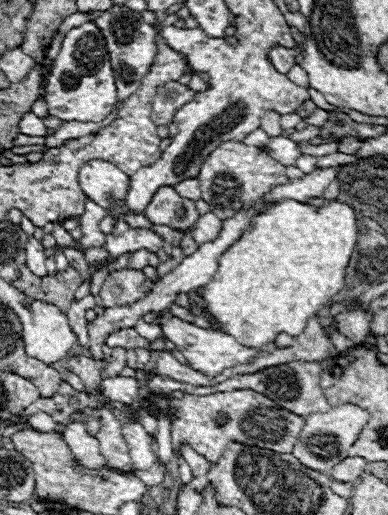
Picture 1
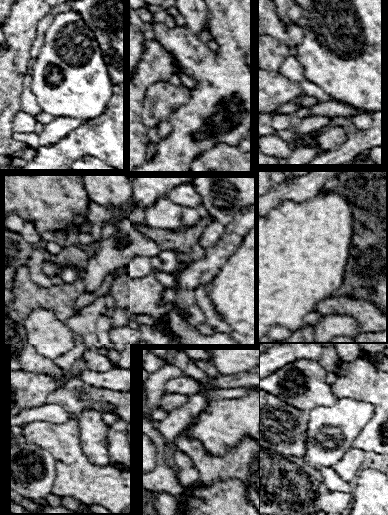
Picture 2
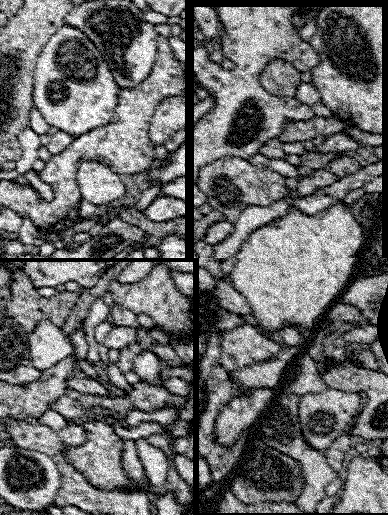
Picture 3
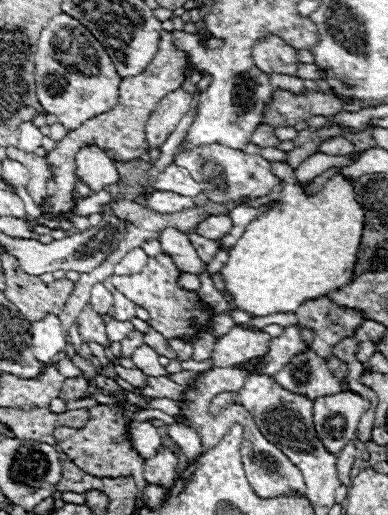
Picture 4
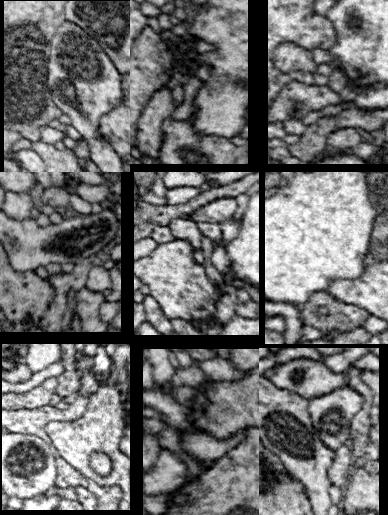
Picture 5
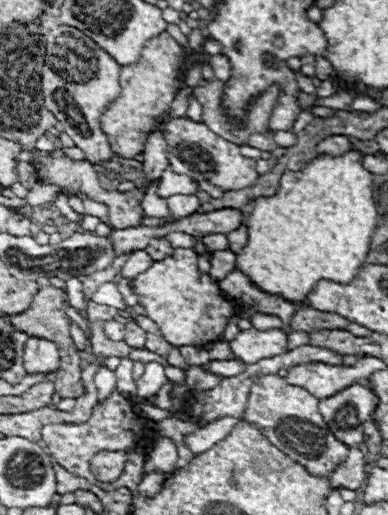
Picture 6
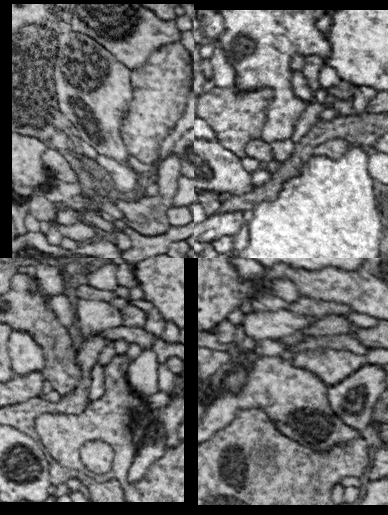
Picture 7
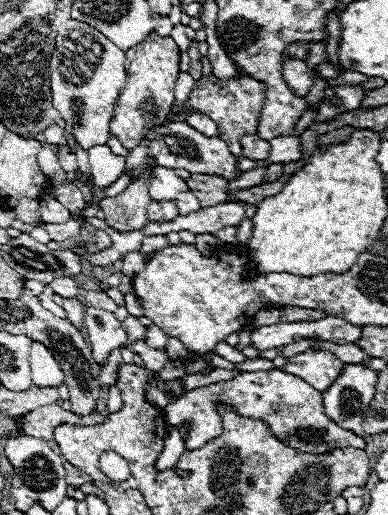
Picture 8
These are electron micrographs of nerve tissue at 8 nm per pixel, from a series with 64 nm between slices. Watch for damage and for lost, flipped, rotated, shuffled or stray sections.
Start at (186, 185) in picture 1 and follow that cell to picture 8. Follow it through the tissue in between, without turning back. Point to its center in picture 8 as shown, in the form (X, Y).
(165, 185)

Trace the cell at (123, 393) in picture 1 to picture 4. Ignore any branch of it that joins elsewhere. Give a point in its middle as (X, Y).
(67, 369)

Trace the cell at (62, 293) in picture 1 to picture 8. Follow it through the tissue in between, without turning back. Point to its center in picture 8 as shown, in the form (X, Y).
(10, 284)

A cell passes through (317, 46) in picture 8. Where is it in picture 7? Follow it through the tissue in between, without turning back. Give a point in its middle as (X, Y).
(312, 68)

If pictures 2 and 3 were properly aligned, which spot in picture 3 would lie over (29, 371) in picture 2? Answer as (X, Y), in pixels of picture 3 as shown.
(24, 380)

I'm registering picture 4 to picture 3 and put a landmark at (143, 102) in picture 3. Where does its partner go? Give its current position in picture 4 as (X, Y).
(143, 95)

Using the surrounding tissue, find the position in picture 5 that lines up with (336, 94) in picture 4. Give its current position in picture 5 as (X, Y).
(347, 89)

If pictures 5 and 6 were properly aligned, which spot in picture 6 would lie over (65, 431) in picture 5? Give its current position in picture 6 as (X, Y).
(63, 437)

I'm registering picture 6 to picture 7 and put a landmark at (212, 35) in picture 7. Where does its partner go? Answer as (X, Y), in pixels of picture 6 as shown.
(214, 26)

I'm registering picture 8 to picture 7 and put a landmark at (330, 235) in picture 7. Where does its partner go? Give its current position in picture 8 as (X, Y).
(330, 223)

